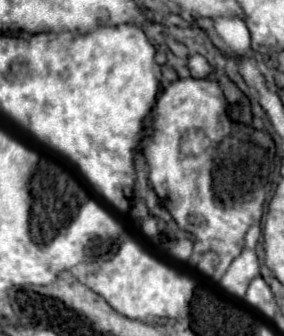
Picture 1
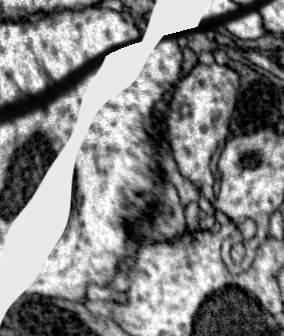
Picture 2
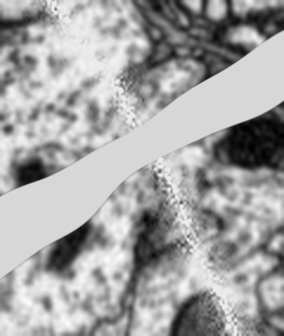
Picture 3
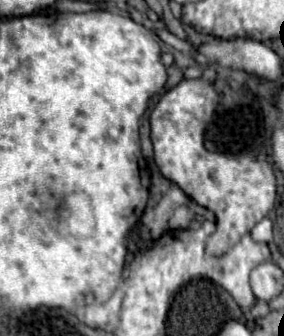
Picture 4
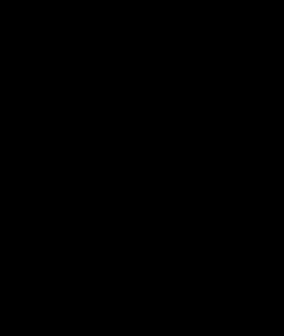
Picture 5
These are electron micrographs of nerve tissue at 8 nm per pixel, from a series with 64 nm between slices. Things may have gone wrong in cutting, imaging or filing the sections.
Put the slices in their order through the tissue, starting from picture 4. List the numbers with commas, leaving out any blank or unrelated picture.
4, 3, 2, 1

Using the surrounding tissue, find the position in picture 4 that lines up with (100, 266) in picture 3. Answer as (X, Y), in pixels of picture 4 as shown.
(81, 243)

